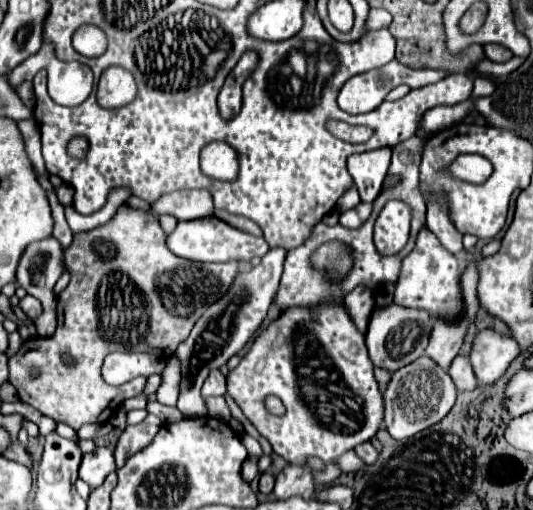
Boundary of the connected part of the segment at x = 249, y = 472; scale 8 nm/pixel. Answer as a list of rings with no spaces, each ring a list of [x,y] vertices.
[[[249,455],[249,457],[247,457],[247,461],[243,463],[243,477],[245,477],[247,481],[253,481],[253,479],[259,475],[257,461],[259,461],[259,457],[253,457],[253,455]]]

